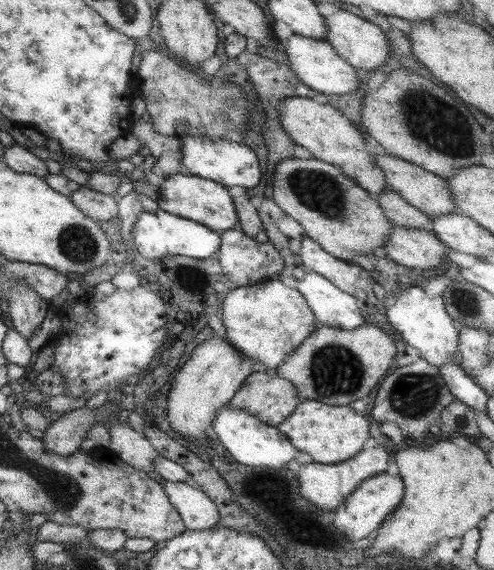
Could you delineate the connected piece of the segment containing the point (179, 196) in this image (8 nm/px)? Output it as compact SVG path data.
M178 171L167 175L158 187L155 201L159 209L167 214L189 219L191 222L204 225L219 234L237 227L237 215L235 215L232 198L227 193L227 187L208 179L201 179L193 174L185 176Z

